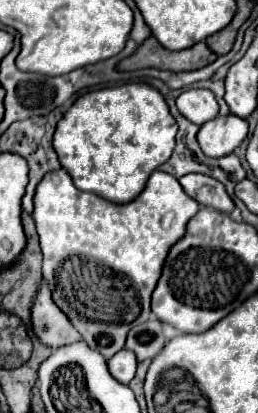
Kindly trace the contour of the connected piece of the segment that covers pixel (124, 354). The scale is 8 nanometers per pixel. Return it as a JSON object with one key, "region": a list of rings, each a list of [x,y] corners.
{"region":[[[123,348],[111,360],[107,360],[107,366],[109,366],[109,372],[113,374],[115,380],[119,380],[121,384],[129,384],[135,376],[135,370],[137,370],[137,358],[131,350]]]}

